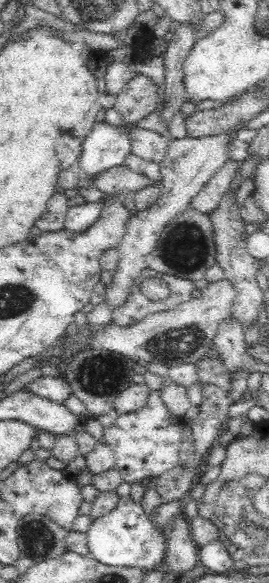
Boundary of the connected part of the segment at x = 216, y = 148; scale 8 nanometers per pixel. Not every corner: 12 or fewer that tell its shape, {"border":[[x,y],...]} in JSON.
{"border":[[232,136],[169,139],[158,201],[129,217],[104,302],[122,307]]}

